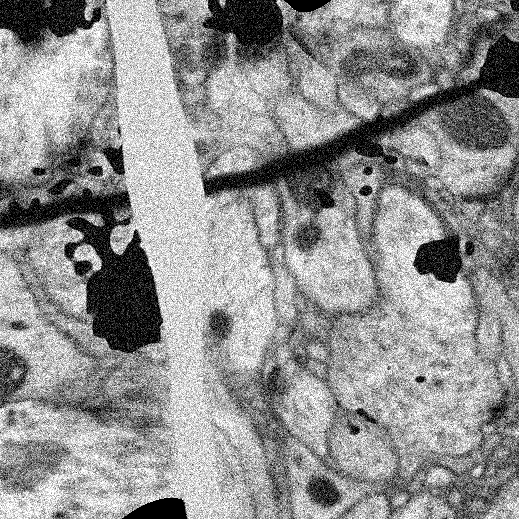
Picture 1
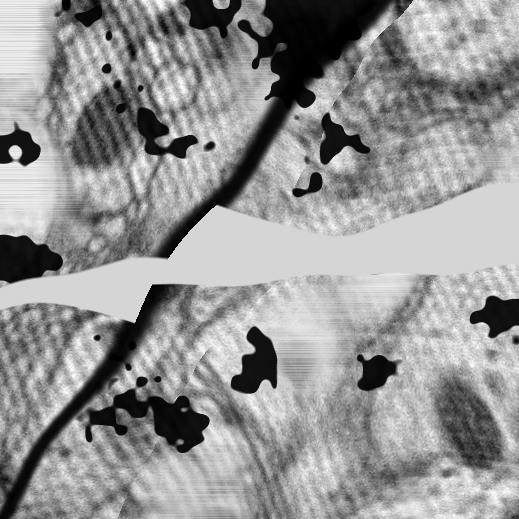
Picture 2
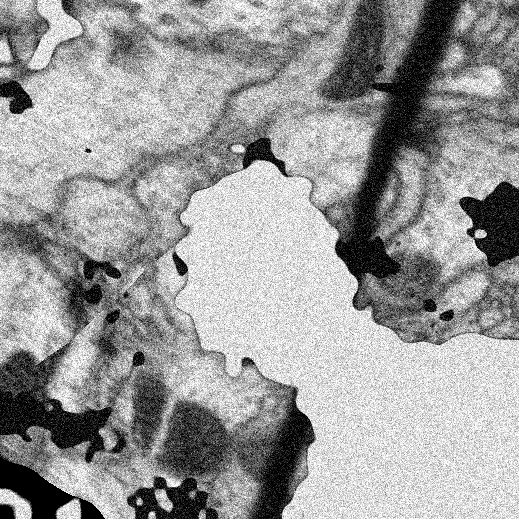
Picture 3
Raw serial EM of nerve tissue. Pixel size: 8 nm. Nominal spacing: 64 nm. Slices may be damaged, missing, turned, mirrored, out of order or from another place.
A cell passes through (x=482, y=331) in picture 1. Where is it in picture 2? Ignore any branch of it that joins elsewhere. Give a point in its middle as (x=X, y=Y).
(x=39, y=376)

